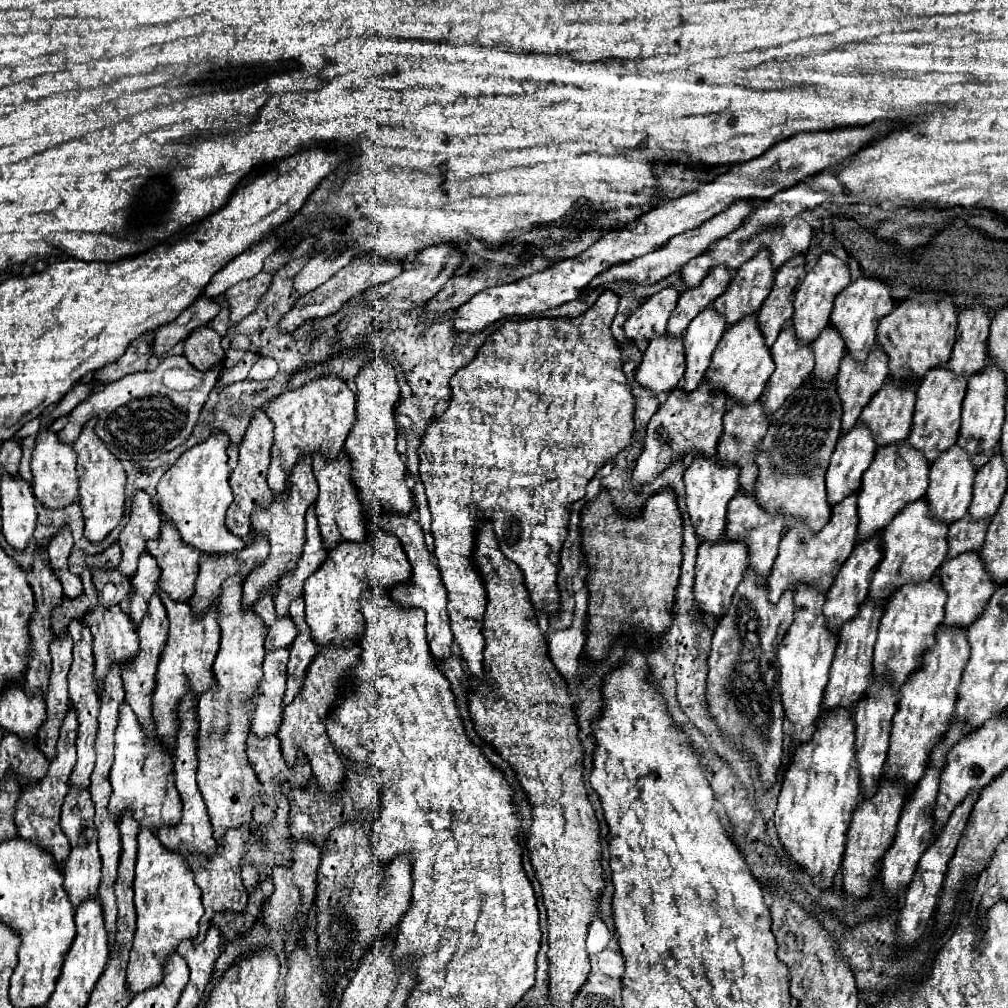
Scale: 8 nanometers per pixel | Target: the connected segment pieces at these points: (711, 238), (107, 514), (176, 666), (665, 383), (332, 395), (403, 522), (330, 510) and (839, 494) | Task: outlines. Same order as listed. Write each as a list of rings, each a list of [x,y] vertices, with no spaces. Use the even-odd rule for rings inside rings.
[[[739,199],[737,203],[731,203],[723,213],[715,215],[713,219],[705,221],[703,225],[691,229],[691,231],[685,231],[677,237],[673,237],[669,243],[665,243],[661,249],[645,255],[645,257],[637,257],[633,261],[627,261],[627,263],[621,263],[621,265],[613,265],[609,269],[609,281],[617,281],[617,279],[623,279],[623,281],[639,281],[643,285],[651,285],[651,283],[657,283],[661,279],[665,279],[667,275],[679,271],[687,261],[695,259],[697,255],[703,255],[707,251],[709,245],[713,245],[717,239],[729,235],[731,231],[735,231],[745,217],[749,217],[755,209],[757,209],[759,201],[757,199]]]
[[[95,419],[87,421],[81,435],[73,443],[77,453],[77,475],[79,475],[79,505],[85,519],[85,537],[89,541],[101,541],[109,531],[113,531],[125,511],[125,471],[119,459],[105,447],[105,443],[95,435]]]
[[[163,589],[157,591],[169,617],[169,639],[165,643],[165,649],[161,653],[159,665],[157,665],[157,685],[153,691],[153,717],[157,721],[157,735],[163,739],[163,743],[173,749],[175,745],[175,733],[177,733],[177,703],[181,695],[189,689],[195,691],[195,695],[201,695],[209,685],[213,685],[213,659],[219,649],[219,601],[213,601],[201,615],[195,615],[191,605],[185,601],[175,601],[165,595]]]
[[[661,335],[661,339],[653,339],[653,343],[649,343],[649,347],[643,353],[643,361],[637,367],[637,381],[651,389],[655,395],[663,393],[663,391],[671,391],[679,385],[681,377],[685,373],[685,349],[683,349],[683,339],[673,339],[671,335]]]
[[[325,375],[307,381],[299,389],[283,391],[283,395],[269,401],[265,411],[275,425],[269,487],[273,493],[283,493],[287,485],[285,479],[303,453],[311,455],[313,451],[321,451],[325,457],[333,459],[343,451],[343,443],[355,421],[355,393],[339,375]]]
[[[385,513],[379,517],[377,521],[385,531],[391,531],[399,537],[401,545],[403,545],[403,551],[409,559],[409,565],[411,565],[411,577],[409,577],[409,583],[401,583],[401,585],[395,585],[391,589],[391,597],[403,605],[403,607],[421,607],[427,615],[427,625],[425,625],[425,631],[427,631],[427,641],[429,641],[429,647],[431,647],[431,653],[435,659],[443,659],[443,657],[449,657],[451,655],[451,645],[453,645],[453,633],[449,629],[449,615],[447,615],[447,591],[443,587],[443,581],[441,581],[441,575],[439,575],[439,569],[437,569],[437,563],[435,563],[435,557],[429,553],[425,541],[423,541],[423,531],[419,527],[417,521],[409,519],[409,515],[397,515],[397,513]]]
[[[343,453],[341,457],[333,459],[333,463],[329,463],[327,459],[321,459],[321,455],[311,455],[311,459],[313,459],[313,473],[319,485],[315,513],[319,519],[319,529],[325,541],[325,549],[331,549],[339,541],[365,541],[367,531],[363,527],[363,507],[361,507],[361,499],[357,495],[357,487],[351,477],[353,465],[349,457]]]
[[[861,421],[839,439],[825,477],[829,505],[843,501],[849,493],[861,487],[861,475],[869,467],[875,447],[877,443],[873,441],[873,433],[869,433]]]

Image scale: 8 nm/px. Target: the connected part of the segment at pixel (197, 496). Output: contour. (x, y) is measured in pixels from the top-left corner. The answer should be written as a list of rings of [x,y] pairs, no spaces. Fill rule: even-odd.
[[[213,431],[203,443],[187,449],[157,483],[159,511],[177,525],[181,539],[215,555],[243,549],[243,539],[225,527],[225,513],[233,501],[227,449],[229,437],[225,437],[225,431]]]

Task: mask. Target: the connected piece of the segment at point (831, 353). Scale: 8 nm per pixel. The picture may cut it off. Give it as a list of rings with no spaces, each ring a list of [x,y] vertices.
[[[829,325],[825,331],[821,331],[821,337],[813,341],[815,351],[815,369],[813,373],[821,379],[833,379],[839,371],[839,361],[845,353],[845,347],[841,347],[841,335],[833,331]]]

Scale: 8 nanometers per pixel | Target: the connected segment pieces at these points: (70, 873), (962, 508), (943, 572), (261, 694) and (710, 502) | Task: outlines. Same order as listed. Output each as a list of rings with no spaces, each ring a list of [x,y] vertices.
[[[69,785],[65,803],[63,803],[63,813],[61,813],[61,829],[69,839],[71,851],[63,867],[65,875],[65,891],[69,893],[69,899],[73,907],[77,907],[83,899],[97,895],[97,887],[101,881],[101,857],[97,851],[97,829],[93,825],[93,801],[89,795],[89,789],[81,789],[75,785]]]
[[[955,443],[955,447],[949,447],[949,451],[943,451],[939,455],[939,459],[933,461],[931,473],[929,473],[929,489],[927,489],[925,499],[931,507],[931,515],[937,519],[943,519],[947,523],[961,519],[967,513],[969,503],[973,499],[975,473],[977,473],[977,469],[973,465],[971,455],[959,443]]]
[[[965,551],[965,553],[945,561],[939,569],[939,577],[947,591],[947,603],[945,603],[945,623],[947,625],[969,627],[977,619],[977,615],[985,607],[989,595],[993,595],[993,591],[997,587],[991,579],[989,571],[985,569],[985,561],[981,559],[979,551]]]
[[[273,649],[263,661],[263,679],[257,685],[257,693],[251,697],[251,731],[259,737],[271,735],[281,723],[281,699],[285,691],[285,669],[289,661],[289,649]]]
[[[695,455],[693,463],[685,471],[685,499],[687,499],[687,511],[689,519],[695,527],[695,533],[701,541],[717,541],[727,523],[727,503],[729,499],[739,491],[739,469],[737,465],[723,465],[715,457],[701,457]]]

